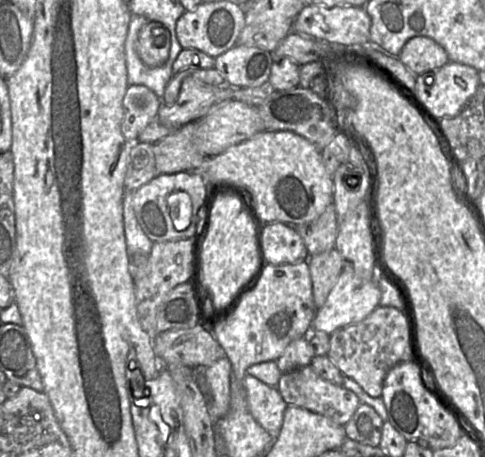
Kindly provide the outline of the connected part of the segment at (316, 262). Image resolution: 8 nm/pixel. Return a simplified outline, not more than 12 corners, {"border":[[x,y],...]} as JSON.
{"border":[[336,248],[310,255],[312,293],[321,308],[343,270]]}

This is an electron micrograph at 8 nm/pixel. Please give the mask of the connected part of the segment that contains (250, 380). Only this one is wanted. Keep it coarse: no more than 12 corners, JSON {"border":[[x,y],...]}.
{"border":[[250,374],[249,412],[274,439],[288,404],[276,387]]}

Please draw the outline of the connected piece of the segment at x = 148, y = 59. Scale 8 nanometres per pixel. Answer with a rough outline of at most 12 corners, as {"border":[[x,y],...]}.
{"border":[[148,21],[138,35],[136,53],[148,67],[165,63],[170,32]]}

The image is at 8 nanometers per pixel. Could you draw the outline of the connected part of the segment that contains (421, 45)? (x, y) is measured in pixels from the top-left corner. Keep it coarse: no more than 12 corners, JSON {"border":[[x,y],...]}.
{"border":[[427,36],[409,39],[398,58],[416,75],[450,61]]}

